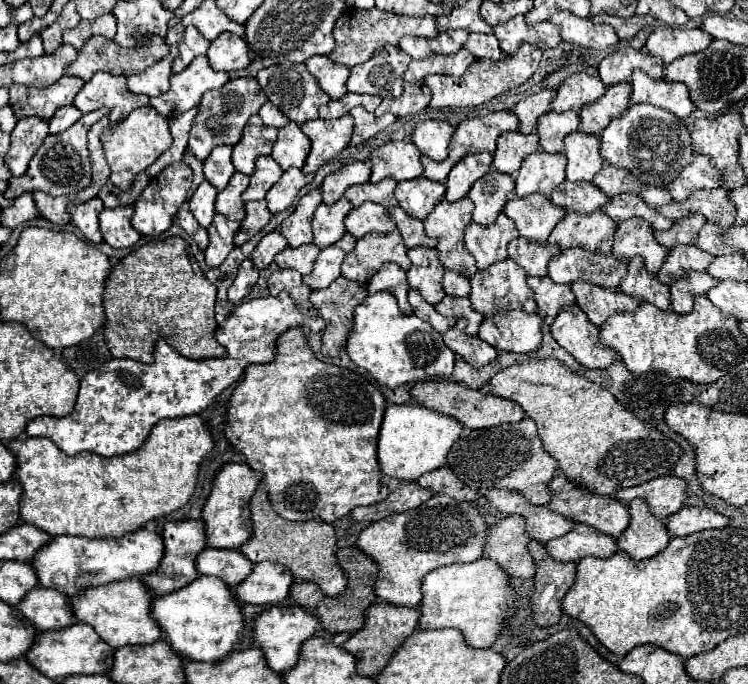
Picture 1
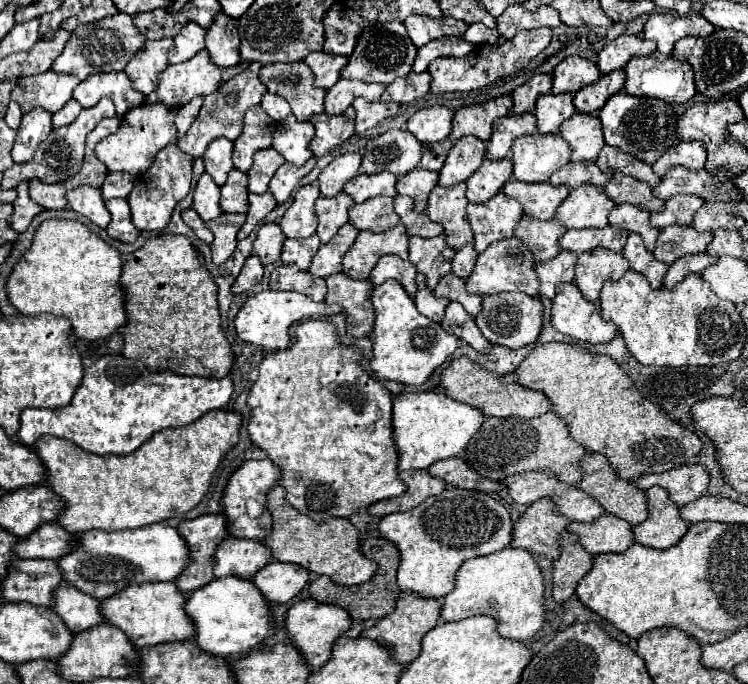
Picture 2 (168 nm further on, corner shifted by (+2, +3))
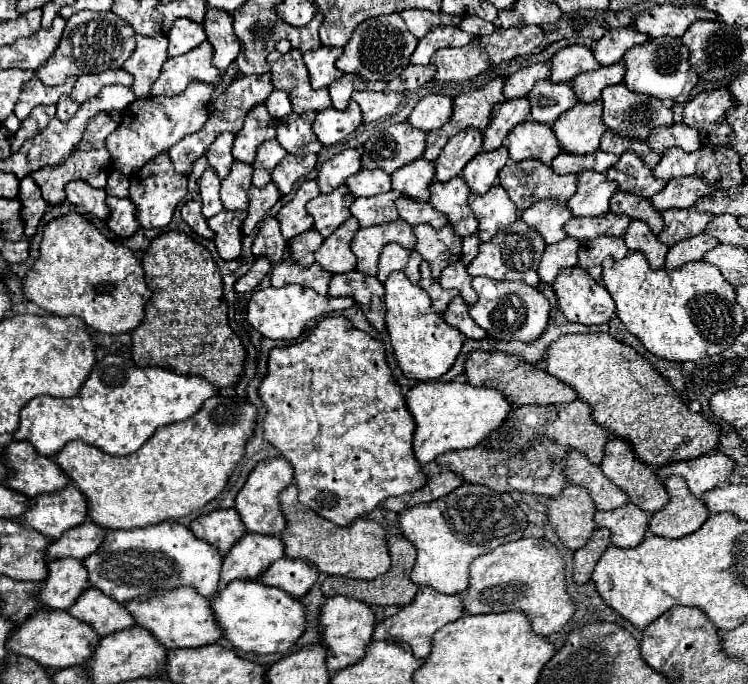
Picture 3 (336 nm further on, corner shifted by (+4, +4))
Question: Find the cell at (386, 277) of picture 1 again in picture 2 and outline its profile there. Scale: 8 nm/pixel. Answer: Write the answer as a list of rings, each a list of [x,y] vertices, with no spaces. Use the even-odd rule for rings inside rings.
[[[387,254],[387,256],[379,258],[379,262],[375,264],[375,268],[373,268],[371,276],[369,276],[369,282],[371,282],[373,286],[379,286],[379,284],[383,284],[385,280],[393,278],[393,280],[397,280],[399,284],[403,284],[405,292],[413,298],[415,292],[417,292],[415,274],[417,274],[417,270],[415,270],[415,266],[413,266],[409,260],[401,260],[401,258],[397,258],[397,256],[393,256],[393,254]]]

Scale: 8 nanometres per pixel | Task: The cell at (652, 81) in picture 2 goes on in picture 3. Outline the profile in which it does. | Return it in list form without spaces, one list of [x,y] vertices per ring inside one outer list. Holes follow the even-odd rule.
[[[659,37],[659,39],[649,39],[647,43],[639,47],[631,47],[625,57],[625,85],[633,93],[643,93],[651,95],[657,99],[671,99],[675,103],[687,103],[691,89],[697,85],[699,77],[689,65],[689,51],[683,45],[681,39],[671,39],[671,37]]]

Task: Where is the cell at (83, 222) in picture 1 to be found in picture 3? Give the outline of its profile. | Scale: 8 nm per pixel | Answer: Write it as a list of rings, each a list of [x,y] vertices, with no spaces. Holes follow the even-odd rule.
[[[71,181],[65,187],[67,193],[67,201],[73,205],[81,205],[85,211],[97,215],[99,219],[107,219],[109,217],[109,207],[105,203],[105,189],[95,189],[89,183],[83,181]]]

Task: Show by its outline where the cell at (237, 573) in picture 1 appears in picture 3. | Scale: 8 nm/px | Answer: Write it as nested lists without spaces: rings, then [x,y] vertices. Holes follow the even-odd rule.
[[[247,533],[225,555],[221,569],[221,583],[237,579],[259,579],[271,563],[285,557],[285,545],[279,537]]]

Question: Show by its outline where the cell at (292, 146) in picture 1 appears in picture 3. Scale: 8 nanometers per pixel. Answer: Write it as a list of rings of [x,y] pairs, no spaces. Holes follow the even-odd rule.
[[[291,113],[283,119],[279,119],[279,123],[277,123],[277,141],[281,143],[281,147],[285,151],[289,151],[291,155],[297,155],[297,157],[307,157],[309,153],[319,153],[323,149],[323,145],[319,143],[317,135],[311,129],[313,119],[315,119],[315,113],[303,113],[303,115]]]

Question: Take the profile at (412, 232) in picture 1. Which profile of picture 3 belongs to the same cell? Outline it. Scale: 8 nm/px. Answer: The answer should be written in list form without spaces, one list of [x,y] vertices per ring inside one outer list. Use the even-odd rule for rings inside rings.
[[[399,197],[395,205],[397,205],[399,215],[401,215],[411,227],[415,227],[415,225],[419,225],[419,223],[429,223],[431,227],[441,229],[443,225],[447,225],[447,215],[435,211],[429,203],[415,201],[415,199],[409,199],[409,197]]]

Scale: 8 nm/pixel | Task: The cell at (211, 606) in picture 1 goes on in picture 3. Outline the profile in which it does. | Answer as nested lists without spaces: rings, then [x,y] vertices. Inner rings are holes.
[[[231,581],[211,599],[211,607],[215,611],[217,623],[223,629],[223,639],[241,651],[253,651],[261,655],[285,653],[307,629],[305,605],[289,593],[263,585],[261,581]]]

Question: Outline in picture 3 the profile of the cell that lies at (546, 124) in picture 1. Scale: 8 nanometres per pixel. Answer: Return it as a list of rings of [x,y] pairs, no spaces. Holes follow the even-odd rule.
[[[549,79],[535,83],[535,87],[529,91],[527,99],[531,101],[533,121],[545,123],[545,125],[553,125],[553,121],[563,111],[575,107],[575,103],[577,103],[571,83],[551,83]]]

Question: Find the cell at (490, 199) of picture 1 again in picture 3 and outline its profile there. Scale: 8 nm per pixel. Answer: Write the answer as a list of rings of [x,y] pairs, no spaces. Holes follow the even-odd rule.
[[[499,147],[491,153],[481,151],[479,155],[475,155],[475,159],[471,159],[471,163],[467,163],[467,167],[463,169],[463,177],[469,189],[479,195],[487,193],[495,185],[499,169],[507,163],[507,159],[509,155],[505,147]]]

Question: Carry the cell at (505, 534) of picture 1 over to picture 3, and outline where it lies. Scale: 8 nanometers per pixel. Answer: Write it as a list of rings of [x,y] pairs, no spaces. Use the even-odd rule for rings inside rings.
[[[569,485],[563,495],[553,497],[547,505],[547,515],[561,543],[567,549],[583,547],[597,529],[593,515],[597,507],[585,487]]]

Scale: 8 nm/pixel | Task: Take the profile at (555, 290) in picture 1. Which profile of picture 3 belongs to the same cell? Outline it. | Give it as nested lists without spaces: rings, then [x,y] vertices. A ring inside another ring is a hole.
[[[565,237],[563,241],[545,247],[539,265],[539,279],[543,283],[553,283],[561,269],[577,265],[577,251],[579,251],[579,241],[571,237]]]

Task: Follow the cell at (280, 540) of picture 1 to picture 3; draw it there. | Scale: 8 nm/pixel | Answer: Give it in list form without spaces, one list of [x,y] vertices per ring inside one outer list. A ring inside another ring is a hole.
[[[289,485],[281,495],[281,509],[287,517],[287,527],[281,533],[285,543],[285,555],[291,559],[305,559],[319,567],[327,575],[343,575],[349,579],[375,579],[389,571],[391,557],[387,551],[385,529],[371,519],[357,519],[349,527],[339,527],[309,507],[303,507],[297,499],[297,485]]]

